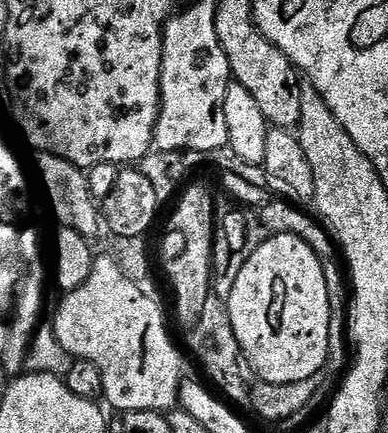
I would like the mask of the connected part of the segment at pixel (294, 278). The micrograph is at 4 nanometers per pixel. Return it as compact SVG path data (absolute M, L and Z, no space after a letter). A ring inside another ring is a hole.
M276 235L266 238L259 249L251 251L242 264L239 279L230 288L229 312L232 326L239 338L256 376L264 382L285 386L305 381L320 374L331 357L331 298L326 269L320 252L315 251L301 235Z

